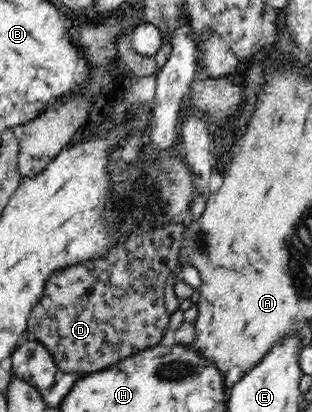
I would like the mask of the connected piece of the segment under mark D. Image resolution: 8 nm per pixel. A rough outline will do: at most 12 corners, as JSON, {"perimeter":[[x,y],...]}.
{"perimeter":[[184,226],[47,277],[28,330],[61,373],[163,337]]}

